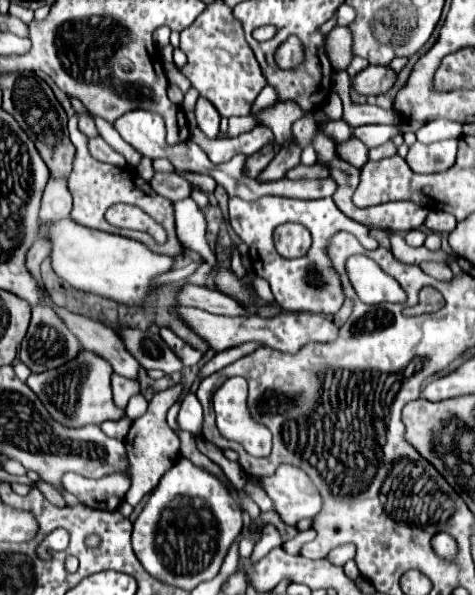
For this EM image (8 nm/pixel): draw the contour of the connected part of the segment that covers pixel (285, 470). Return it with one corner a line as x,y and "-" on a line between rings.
281,465
275,475
261,479
261,487
273,501
275,513
285,525
311,519
321,509
321,497
311,479
293,465

